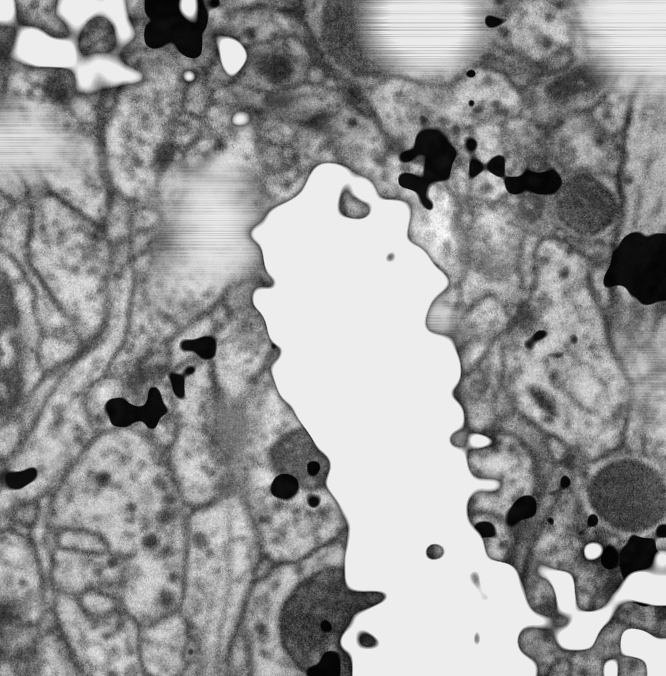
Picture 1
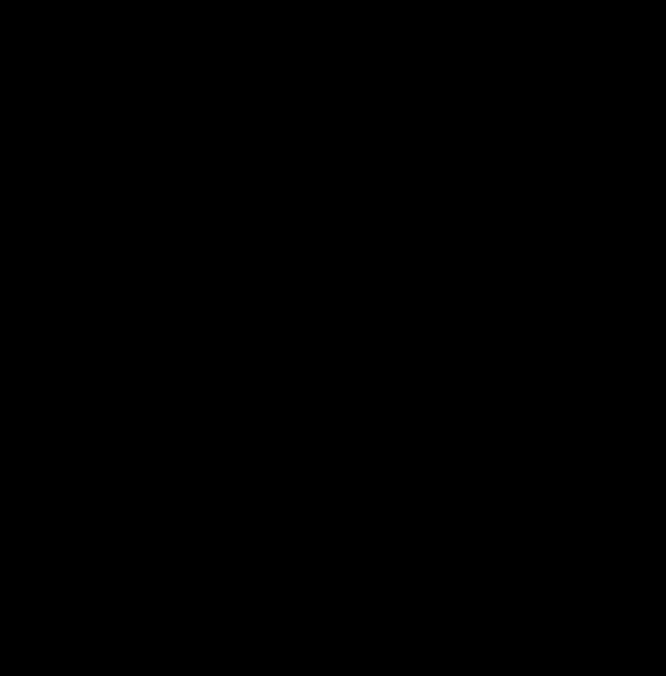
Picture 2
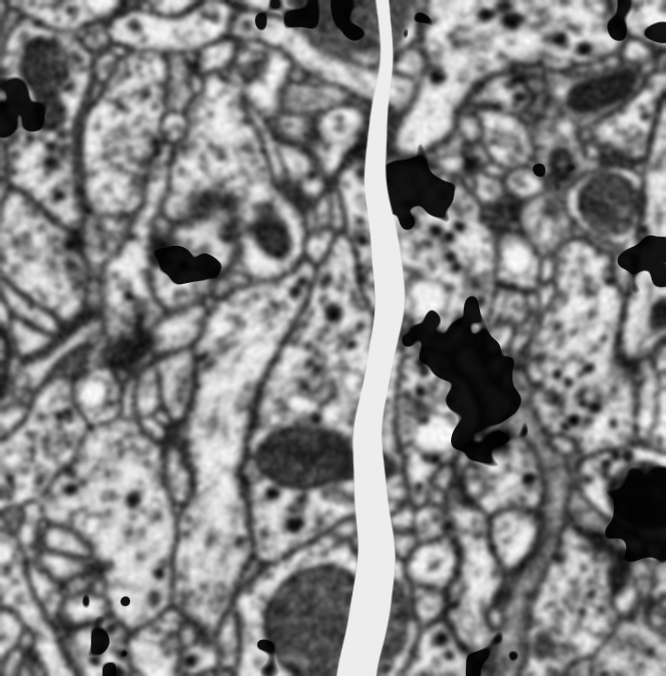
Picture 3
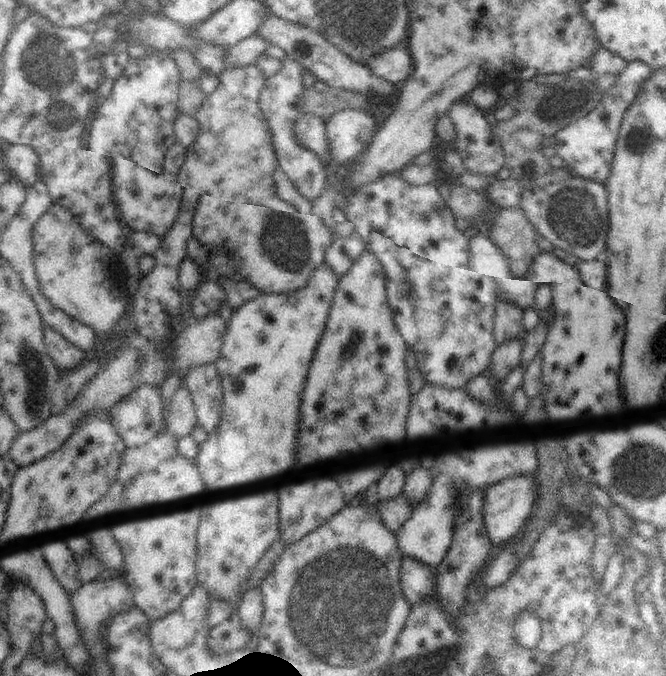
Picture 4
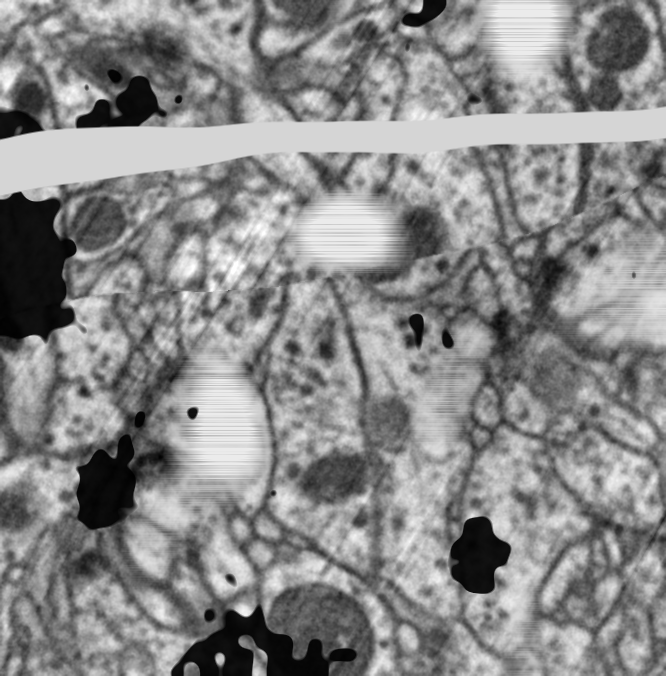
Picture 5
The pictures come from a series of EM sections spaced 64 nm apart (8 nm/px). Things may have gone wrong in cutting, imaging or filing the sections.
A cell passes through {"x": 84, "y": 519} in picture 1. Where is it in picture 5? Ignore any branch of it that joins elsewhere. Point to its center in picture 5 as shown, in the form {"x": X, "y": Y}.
{"x": 514, "y": 517}

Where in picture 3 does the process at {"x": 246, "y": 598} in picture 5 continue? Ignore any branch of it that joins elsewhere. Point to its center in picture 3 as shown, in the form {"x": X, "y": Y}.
{"x": 429, "y": 605}

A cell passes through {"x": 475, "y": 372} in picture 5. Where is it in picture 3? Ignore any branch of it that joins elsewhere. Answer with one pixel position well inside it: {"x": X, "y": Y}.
{"x": 176, "y": 371}

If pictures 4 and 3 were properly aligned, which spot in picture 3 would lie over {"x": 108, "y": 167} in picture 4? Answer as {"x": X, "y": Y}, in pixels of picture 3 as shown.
{"x": 72, "y": 157}

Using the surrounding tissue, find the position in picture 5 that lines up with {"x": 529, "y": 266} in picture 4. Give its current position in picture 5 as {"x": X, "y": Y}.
{"x": 143, "y": 267}

